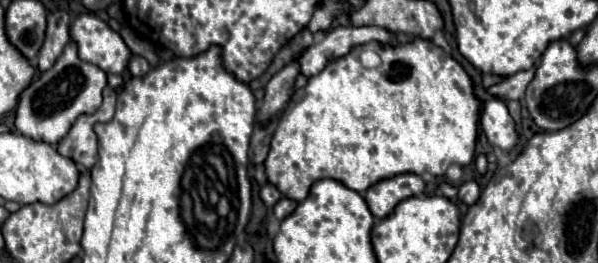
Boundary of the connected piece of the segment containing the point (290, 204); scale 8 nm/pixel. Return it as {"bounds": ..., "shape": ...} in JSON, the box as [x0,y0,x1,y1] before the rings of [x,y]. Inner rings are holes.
{"bounds":[273,197,297,221],"shape":[[[281,197],[281,199],[275,203],[273,213],[275,213],[275,217],[281,221],[281,219],[285,219],[287,215],[291,215],[295,207],[297,207],[295,201],[291,201],[291,199],[287,199],[287,197]]]}

